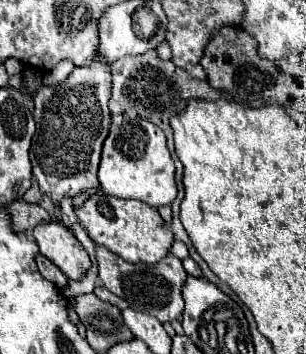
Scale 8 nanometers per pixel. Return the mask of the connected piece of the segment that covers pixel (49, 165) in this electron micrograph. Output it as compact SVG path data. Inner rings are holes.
M90 60L86 66L74 68L64 82L56 86L42 86L34 94L36 132L30 148L32 174L40 184L40 190L54 202L60 202L64 194L74 196L82 190L94 194L100 188L96 172L102 142L110 128L110 90L110 64L94 64L94 60Z

